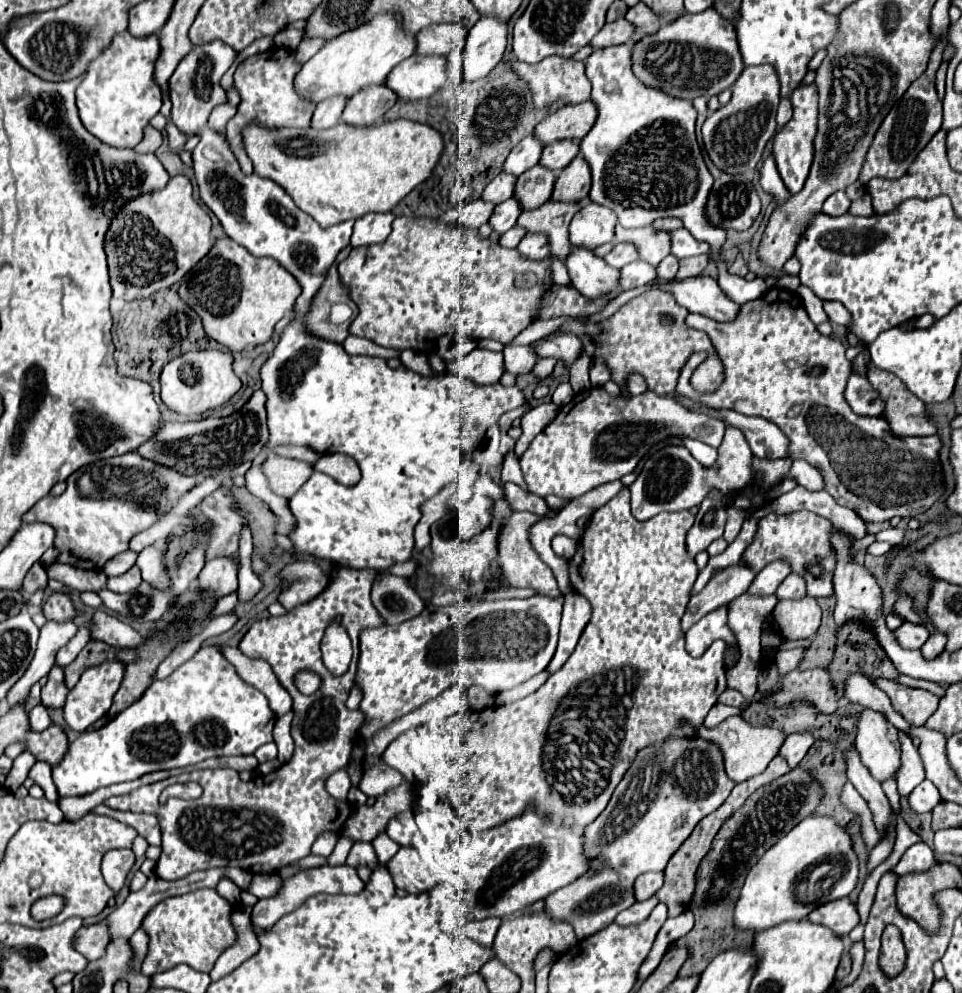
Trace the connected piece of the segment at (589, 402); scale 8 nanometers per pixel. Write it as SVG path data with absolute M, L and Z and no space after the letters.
M591 387L587 391L577 393L569 405L561 407L555 421L549 423L533 439L529 449L523 453L519 465L531 493L539 497L557 495L561 499L577 499L599 485L617 481L623 475L631 473L637 467L637 463L645 457L645 451L649 451L659 441L691 437L711 447L719 447L723 435L725 435L723 421L703 413L689 411L671 395L657 395L653 391L645 391L641 395L611 395L603 387Z

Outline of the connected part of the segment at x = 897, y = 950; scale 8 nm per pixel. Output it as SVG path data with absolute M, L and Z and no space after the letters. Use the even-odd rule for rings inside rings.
M885 929L883 933L889 933L889 937L881 937L881 953L879 953L879 967L889 977L897 977L905 967L905 945L903 937L897 931ZM893 939L893 943L891 943Z

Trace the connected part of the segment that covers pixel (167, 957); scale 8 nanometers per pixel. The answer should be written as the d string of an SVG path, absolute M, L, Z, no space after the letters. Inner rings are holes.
M197 889L191 891L187 895L179 895L179 897L169 897L165 901L161 901L155 909L151 909L151 913L143 919L143 929L149 935L149 953L145 957L142 970L145 970L147 977L153 977L155 973L161 973L165 969L171 969L179 963L187 963L189 967L193 967L195 971L203 971L209 973L217 961L217 957L235 943L235 929L231 927L231 911L233 907L217 895L215 889Z

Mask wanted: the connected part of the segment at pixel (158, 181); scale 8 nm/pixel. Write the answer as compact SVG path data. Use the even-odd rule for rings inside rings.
M151 153L145 155L143 171L145 171L145 189L147 189L147 193L151 193L153 189L155 191L163 189L167 185L167 181L169 181L169 175L167 175L165 167L161 165L161 161L157 159L157 155L151 155Z

